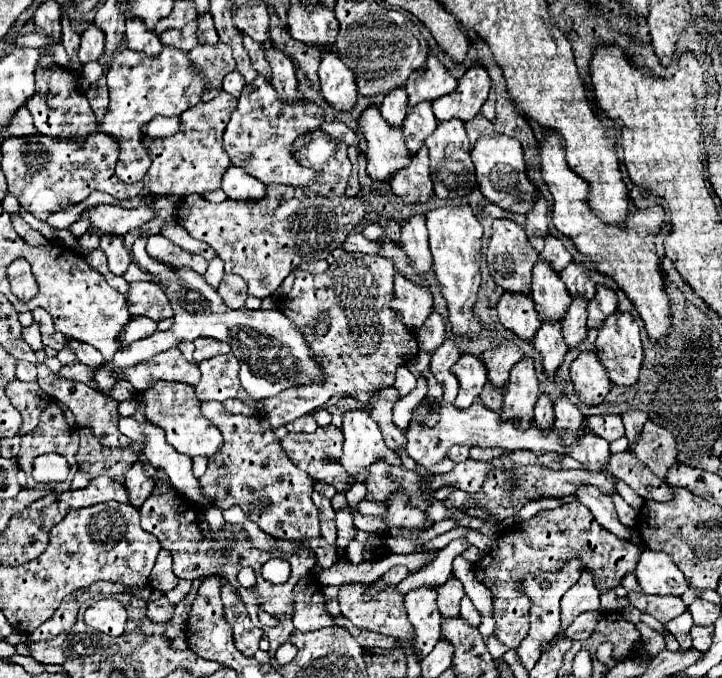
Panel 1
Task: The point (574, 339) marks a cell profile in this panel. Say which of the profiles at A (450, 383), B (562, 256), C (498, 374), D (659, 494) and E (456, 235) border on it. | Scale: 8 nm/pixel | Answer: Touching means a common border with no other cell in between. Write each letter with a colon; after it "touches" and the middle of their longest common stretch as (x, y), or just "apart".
A: apart
B: apart
C: apart
D: apart
E: apart

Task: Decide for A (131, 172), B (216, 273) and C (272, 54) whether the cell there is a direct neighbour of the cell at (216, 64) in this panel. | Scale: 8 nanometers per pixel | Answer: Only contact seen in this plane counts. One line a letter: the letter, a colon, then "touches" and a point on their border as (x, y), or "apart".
A: touches (202, 74)
B: apart
C: apart

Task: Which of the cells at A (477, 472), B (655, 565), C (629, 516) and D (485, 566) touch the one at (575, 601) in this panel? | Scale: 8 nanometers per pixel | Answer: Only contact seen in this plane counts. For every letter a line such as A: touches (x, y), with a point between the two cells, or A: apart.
A: apart
B: apart
C: apart
D: touches (594, 578)

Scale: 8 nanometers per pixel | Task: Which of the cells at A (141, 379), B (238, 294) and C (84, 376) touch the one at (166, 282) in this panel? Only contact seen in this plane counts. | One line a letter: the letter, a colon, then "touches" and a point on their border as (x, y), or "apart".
A: touches (145, 360)
B: touches (226, 303)
C: touches (92, 378)

